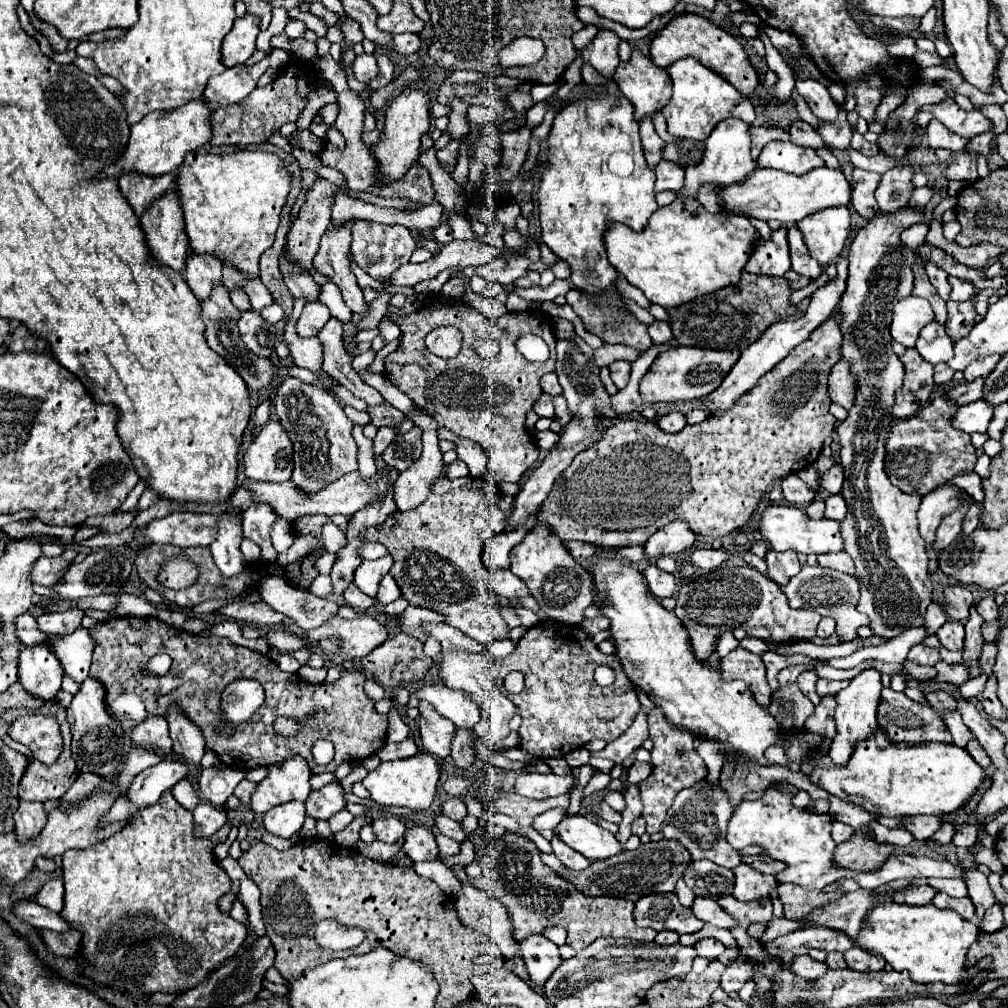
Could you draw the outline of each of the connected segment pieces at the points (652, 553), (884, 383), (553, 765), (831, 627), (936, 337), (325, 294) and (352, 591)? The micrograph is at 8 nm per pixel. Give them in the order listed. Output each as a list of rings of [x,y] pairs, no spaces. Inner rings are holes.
[[[669,523],[667,527],[659,529],[651,539],[645,543],[645,561],[659,559],[663,555],[677,555],[689,549],[695,543],[695,535],[689,531],[685,523]]]
[[[901,207],[895,213],[885,213],[883,219],[869,221],[851,245],[851,257],[849,257],[849,279],[847,289],[841,295],[841,301],[837,305],[839,317],[839,329],[843,333],[843,345],[841,345],[841,359],[849,361],[851,375],[855,379],[855,401],[853,407],[847,411],[845,421],[837,425],[839,435],[839,457],[841,457],[841,469],[845,473],[845,485],[841,495],[847,499],[847,517],[843,519],[843,539],[845,539],[845,551],[855,561],[855,579],[861,585],[861,599],[859,599],[859,611],[865,613],[871,619],[873,635],[881,637],[897,637],[905,629],[921,627],[923,615],[927,613],[927,607],[931,603],[931,579],[927,571],[927,549],[925,539],[919,533],[919,521],[917,511],[921,499],[911,493],[903,493],[899,487],[891,485],[889,475],[885,473],[885,443],[889,435],[889,427],[893,425],[893,405],[895,405],[895,391],[903,387],[905,377],[905,365],[901,359],[893,353],[893,337],[889,333],[891,325],[891,309],[897,301],[905,299],[913,291],[913,251],[901,241],[899,233],[903,227],[909,227],[913,223],[923,221],[923,209],[919,213]]]
[[[563,757],[543,759],[543,762],[545,762],[556,775],[563,776],[570,773],[570,766]]]
[[[823,617],[819,627],[817,627],[817,637],[829,637],[835,633],[835,619],[831,617]]]
[[[933,319],[927,323],[917,339],[917,351],[927,363],[937,365],[937,363],[947,363],[953,357],[953,343],[949,335],[945,333],[945,325]]]
[[[327,277],[326,283],[321,287],[319,301],[329,307],[329,311],[331,311],[333,317],[337,317],[339,321],[343,321],[343,325],[345,325],[343,341],[357,333],[357,329],[351,325],[351,315],[353,315],[353,313],[351,313],[351,309],[345,305],[345,301],[343,301],[343,297],[341,297],[341,293],[339,293],[339,287],[335,287],[335,283],[331,281],[331,277]]]
[[[351,583],[351,585],[345,589],[343,597],[345,597],[347,605],[353,607],[353,609],[357,609],[357,611],[365,611],[365,609],[369,609],[371,605],[375,605],[375,601],[369,599],[365,593],[361,593],[355,583]]]

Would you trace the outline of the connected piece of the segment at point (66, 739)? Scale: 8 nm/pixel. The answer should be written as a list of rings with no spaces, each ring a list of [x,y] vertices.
[[[45,703],[39,709],[41,715],[55,717],[61,727],[63,735],[63,751],[57,757],[53,765],[43,765],[39,761],[29,763],[27,775],[23,775],[23,783],[19,785],[19,797],[23,801],[55,801],[65,795],[65,791],[73,785],[77,779],[79,771],[77,765],[71,757],[71,733],[69,733],[69,723],[65,719],[65,709],[61,709],[57,703]]]

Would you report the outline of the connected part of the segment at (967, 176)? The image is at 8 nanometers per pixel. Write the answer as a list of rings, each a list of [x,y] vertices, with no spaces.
[[[955,153],[949,167],[945,169],[947,179],[963,179],[963,181],[975,181],[977,179],[977,157],[971,153]]]

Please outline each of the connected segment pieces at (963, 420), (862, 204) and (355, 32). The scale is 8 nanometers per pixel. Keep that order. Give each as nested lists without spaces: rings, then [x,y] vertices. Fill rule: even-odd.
[[[973,401],[957,409],[957,413],[951,419],[951,425],[965,433],[985,433],[991,417],[993,417],[993,407],[989,403]]]
[[[853,169],[853,181],[851,181],[851,203],[855,207],[855,211],[869,219],[875,211],[879,211],[877,203],[875,203],[875,189],[879,185],[881,175],[879,173],[869,173],[863,169]]]
[[[343,19],[343,25],[341,25],[341,31],[343,31],[343,37],[345,37],[345,45],[355,45],[355,43],[361,43],[363,41],[363,33],[359,29],[359,25],[353,21],[353,19]]]

